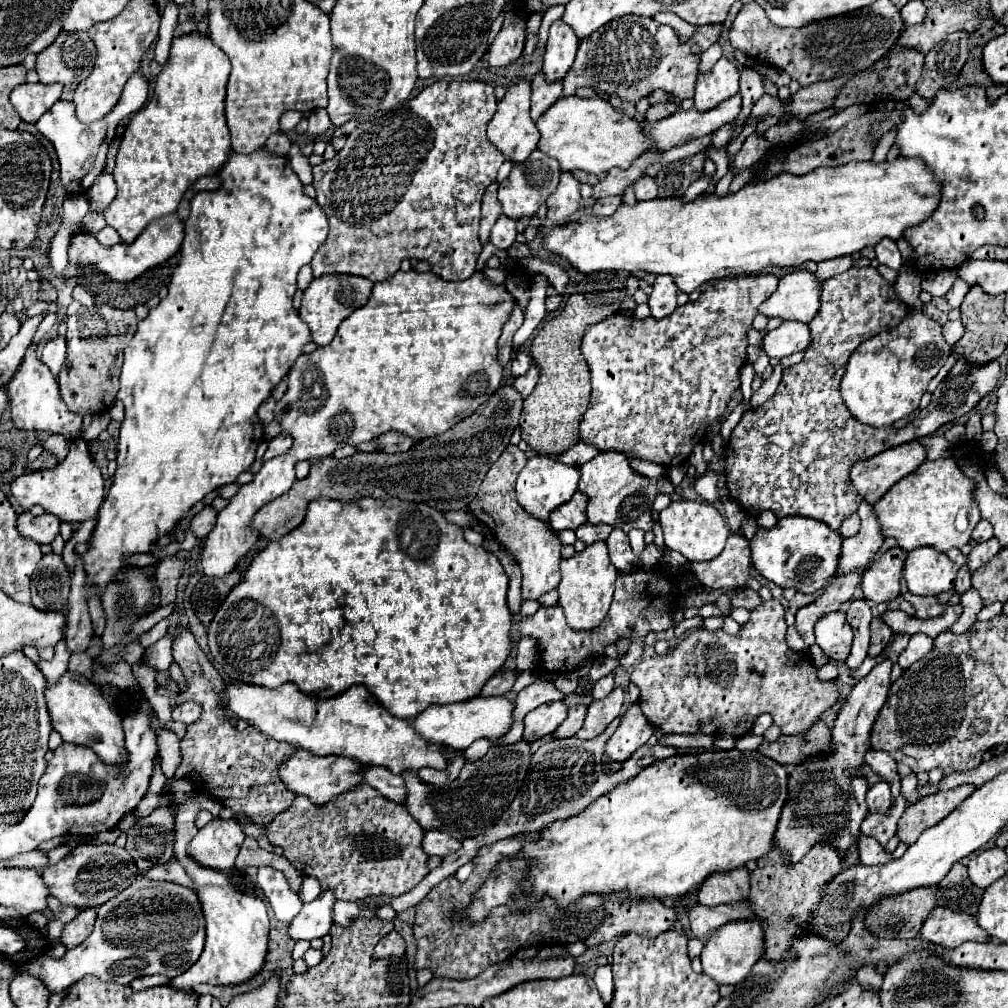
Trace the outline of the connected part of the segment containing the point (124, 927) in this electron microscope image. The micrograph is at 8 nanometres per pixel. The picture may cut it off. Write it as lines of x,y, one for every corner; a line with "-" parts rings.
136,879
120,895
98,907
94,931
84,943
68,949
60,959
38,955
30,959
20,973
40,979
50,993
62,993
86,975
94,975
102,983
118,985
130,985
144,975
166,975
174,979
196,963
202,947
204,915
196,893
176,883

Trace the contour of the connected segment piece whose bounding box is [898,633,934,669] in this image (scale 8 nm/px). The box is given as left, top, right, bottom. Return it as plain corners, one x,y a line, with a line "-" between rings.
916,633
916,635
910,637
908,647
900,653
898,663
900,663
902,669
908,669
912,663
916,663
918,659
926,657
928,651
932,651
932,649
934,649
934,639
924,635
924,633

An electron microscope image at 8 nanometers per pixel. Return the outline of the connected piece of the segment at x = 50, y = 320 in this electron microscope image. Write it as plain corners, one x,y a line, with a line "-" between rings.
44,315
44,319
40,321
38,331
35,332
31,345
26,349
26,355
24,355
18,371
14,373
14,377
6,385
6,391
10,393
10,417
12,417
12,423
18,429
60,433
68,441
72,441
74,439
72,435
76,435
80,431
82,417
76,417
74,413
70,413
64,407
64,403
60,399
60,393
58,393
58,381
52,377
48,367
44,367
44,363
38,359
37,355
38,344
44,335
52,329
54,323
56,323
56,315

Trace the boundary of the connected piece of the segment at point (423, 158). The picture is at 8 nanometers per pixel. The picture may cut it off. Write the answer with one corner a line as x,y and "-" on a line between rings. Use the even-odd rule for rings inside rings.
440,79
398,109
360,123
334,159
316,165
312,169
316,201
328,217
330,233
310,263
314,277
348,273
376,283
392,277
404,257
418,257
430,261
432,273
446,281
468,279
476,271
476,261
482,251
478,239
480,201
486,187
496,181
496,173
504,163
502,151
486,137
486,125
496,111
496,103
490,83
-
330,249
340,253
336,265
326,263
326,251

